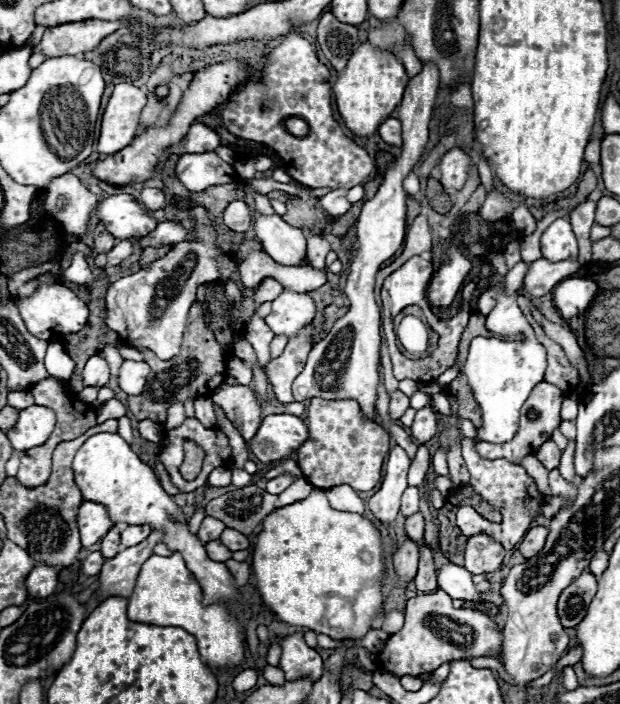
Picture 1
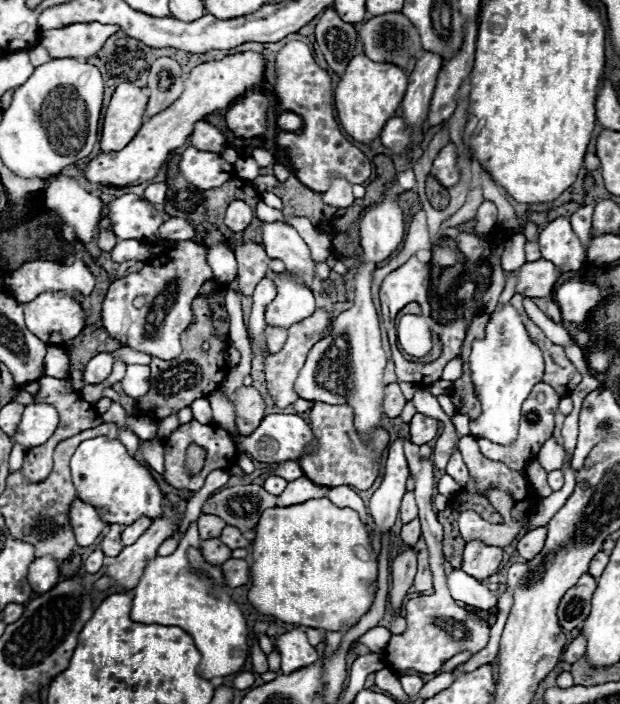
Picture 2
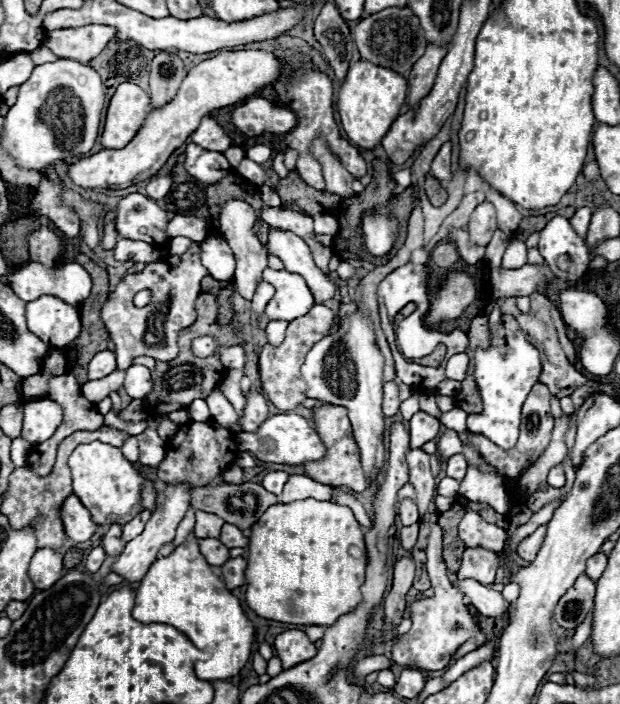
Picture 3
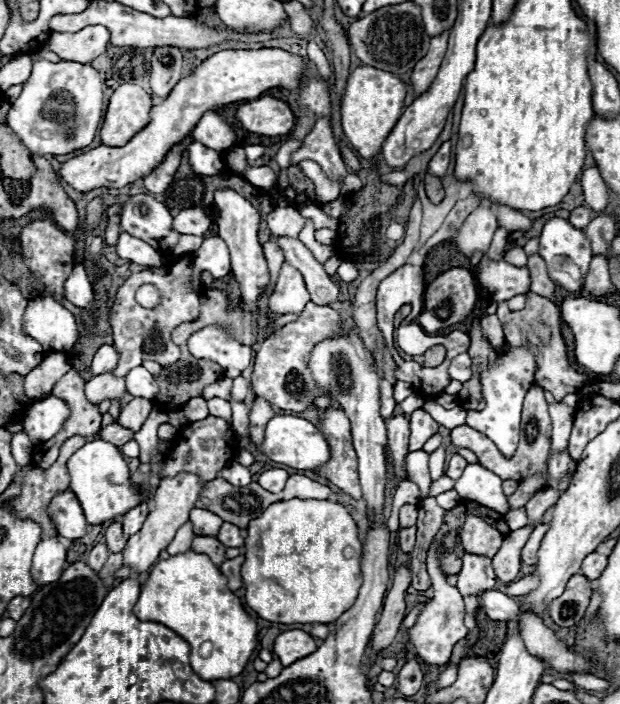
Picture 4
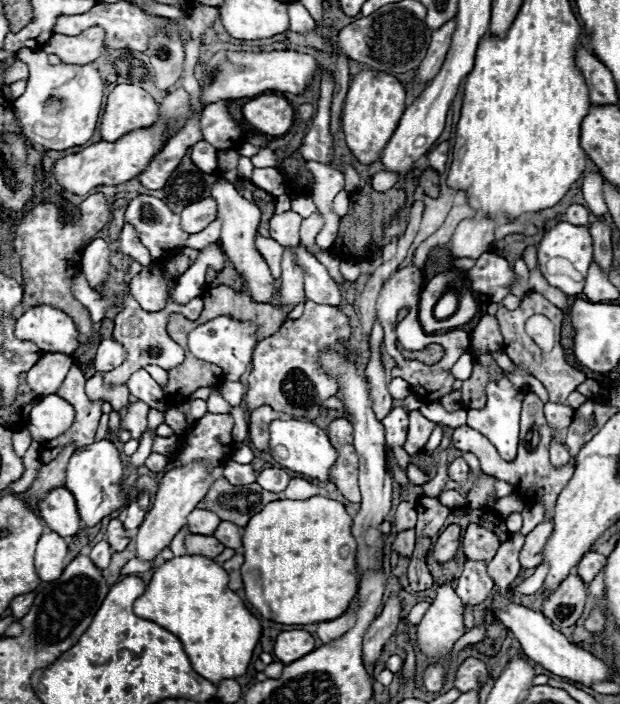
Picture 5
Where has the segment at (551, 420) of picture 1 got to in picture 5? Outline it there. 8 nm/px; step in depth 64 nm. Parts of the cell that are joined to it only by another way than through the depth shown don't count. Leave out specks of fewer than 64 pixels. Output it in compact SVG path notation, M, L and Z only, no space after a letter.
M528 392L522 404L522 422L520 422L520 448L518 448L518 456L512 462L506 462L500 458L500 454L496 452L496 448L490 444L490 440L486 436L482 436L480 432L468 428L468 426L460 426L454 430L452 434L452 444L462 450L462 452L472 452L478 456L482 472L496 476L498 480L510 482L512 486L516 486L516 492L520 492L520 496L524 496L526 502L546 502L546 516L554 514L554 504L558 494L564 490L564 486L568 484L568 480L572 478L574 470L558 470L552 468L550 460L548 460L548 448L552 442L552 430L544 418L544 402L534 394Z

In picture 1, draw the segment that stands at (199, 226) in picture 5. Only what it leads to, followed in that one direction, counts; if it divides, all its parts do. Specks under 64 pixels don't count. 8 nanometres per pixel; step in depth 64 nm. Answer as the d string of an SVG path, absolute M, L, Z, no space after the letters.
M160 222L154 232L150 232L148 236L144 236L140 240L140 246L142 248L158 248L158 246L164 246L164 244L172 246L176 242L182 242L184 238L186 238L186 230L180 224Z

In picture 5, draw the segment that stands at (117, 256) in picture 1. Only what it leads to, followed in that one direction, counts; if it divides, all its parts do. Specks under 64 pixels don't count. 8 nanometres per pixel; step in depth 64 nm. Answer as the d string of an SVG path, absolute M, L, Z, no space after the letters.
M126 224L124 230L122 230L122 234L120 234L120 252L126 254L126 256L130 256L132 260L140 262L142 266L154 266L154 264L158 264L158 260L150 256L148 248L138 240L136 230L130 224Z

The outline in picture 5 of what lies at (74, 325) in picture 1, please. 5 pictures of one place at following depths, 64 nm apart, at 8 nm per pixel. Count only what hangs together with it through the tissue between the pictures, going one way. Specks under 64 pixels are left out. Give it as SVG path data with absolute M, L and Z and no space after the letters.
M34 306L16 320L16 336L32 340L42 352L70 356L78 348L78 330L72 318L56 306Z

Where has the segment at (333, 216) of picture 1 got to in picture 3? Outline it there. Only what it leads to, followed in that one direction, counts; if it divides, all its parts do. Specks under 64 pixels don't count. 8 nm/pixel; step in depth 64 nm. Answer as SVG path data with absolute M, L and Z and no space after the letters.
M316 138L312 144L312 154L322 162L324 178L326 178L326 192L340 198L340 202L354 196L352 192L352 176L342 168L342 164L328 152L328 146L322 138Z

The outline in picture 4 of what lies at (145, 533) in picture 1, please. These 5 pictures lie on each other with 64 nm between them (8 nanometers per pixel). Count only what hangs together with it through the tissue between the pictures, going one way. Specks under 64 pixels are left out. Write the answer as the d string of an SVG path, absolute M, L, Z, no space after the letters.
M140 504L140 506L136 506L132 512L128 512L128 514L124 516L122 524L124 524L124 534L126 534L128 538L142 528L148 512L150 512L150 510L148 510L148 504Z

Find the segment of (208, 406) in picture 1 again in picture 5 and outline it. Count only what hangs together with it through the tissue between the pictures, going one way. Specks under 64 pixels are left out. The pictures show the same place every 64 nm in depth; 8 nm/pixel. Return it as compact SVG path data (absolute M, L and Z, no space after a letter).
M190 400L190 420L200 420L200 416L206 414L206 400Z

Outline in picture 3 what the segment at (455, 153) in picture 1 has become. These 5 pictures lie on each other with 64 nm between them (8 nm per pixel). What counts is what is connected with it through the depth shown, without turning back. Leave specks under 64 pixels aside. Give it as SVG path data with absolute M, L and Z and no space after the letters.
M446 142L438 156L432 162L432 176L436 176L440 182L450 182L452 180L452 172L450 172L450 158L452 158L452 144Z

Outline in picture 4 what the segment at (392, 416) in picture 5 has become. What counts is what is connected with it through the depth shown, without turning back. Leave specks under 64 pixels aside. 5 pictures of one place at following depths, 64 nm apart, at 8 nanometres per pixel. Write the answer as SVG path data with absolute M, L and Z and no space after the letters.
M394 416L386 422L388 426L388 448L392 454L392 482L394 486L398 486L402 480L406 480L406 472L404 472L404 460L408 454L408 436L410 436L410 428L408 428L408 418L406 416Z

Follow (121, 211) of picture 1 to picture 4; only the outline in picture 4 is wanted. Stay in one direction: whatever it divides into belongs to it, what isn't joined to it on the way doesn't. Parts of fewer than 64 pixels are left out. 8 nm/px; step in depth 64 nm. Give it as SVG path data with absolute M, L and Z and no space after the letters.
M136 194L122 204L120 230L148 242L150 246L158 248L160 254L164 254L180 238L178 232L172 232L172 220L174 218L170 216L168 208L154 196Z

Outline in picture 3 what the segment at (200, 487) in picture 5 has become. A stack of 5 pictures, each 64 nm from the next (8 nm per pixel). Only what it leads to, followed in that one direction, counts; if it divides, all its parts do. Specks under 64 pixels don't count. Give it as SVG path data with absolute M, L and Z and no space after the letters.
M168 484L162 492L158 492L158 502L156 502L156 510L152 512L144 532L140 536L136 536L132 542L126 544L124 552L116 558L116 562L112 564L112 572L120 574L124 578L126 584L136 584L144 578L144 572L148 572L148 564L152 564L158 558L158 550L162 548L162 544L174 540L176 528L180 524L180 520L184 518L188 506L190 506L190 486L188 484Z

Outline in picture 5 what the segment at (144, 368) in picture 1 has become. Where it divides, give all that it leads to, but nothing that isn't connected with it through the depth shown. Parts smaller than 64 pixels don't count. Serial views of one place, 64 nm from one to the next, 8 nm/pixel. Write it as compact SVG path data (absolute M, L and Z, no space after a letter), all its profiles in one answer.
M136 370L130 380L126 382L130 394L138 400L144 400L150 408L158 408L158 410L168 410L170 404L164 404L164 390L158 382L152 380L152 376L146 370Z

